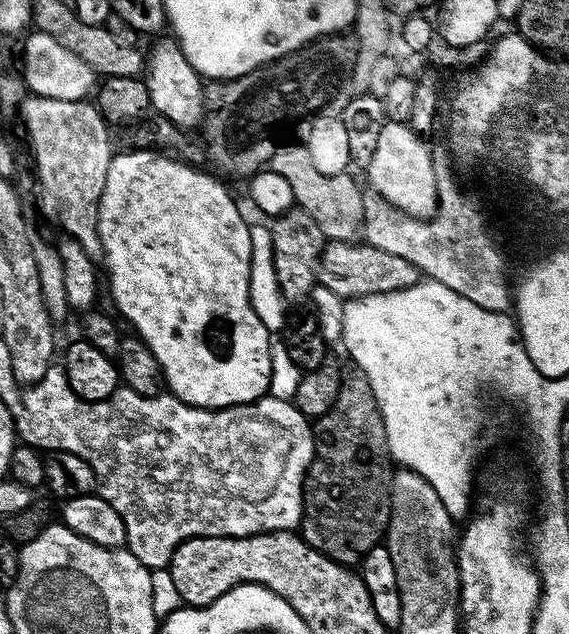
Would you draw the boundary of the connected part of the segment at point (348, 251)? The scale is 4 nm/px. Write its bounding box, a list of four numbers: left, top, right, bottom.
[317,242,420,301]

